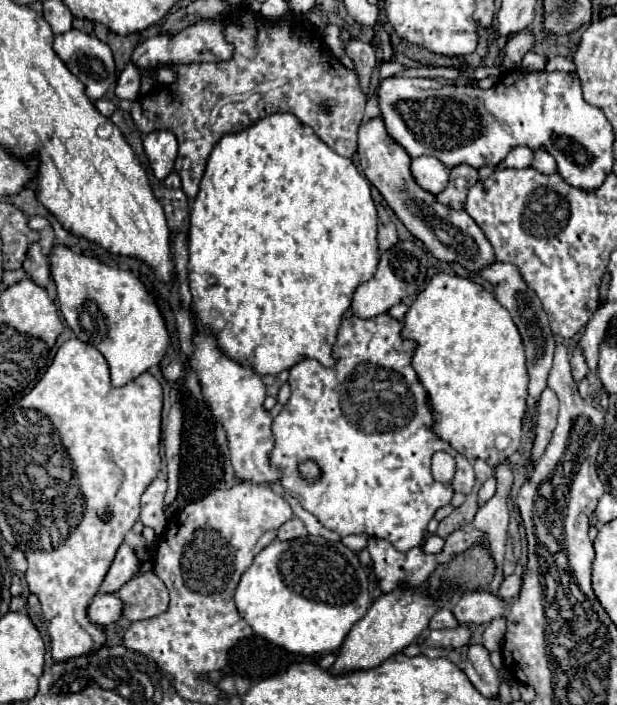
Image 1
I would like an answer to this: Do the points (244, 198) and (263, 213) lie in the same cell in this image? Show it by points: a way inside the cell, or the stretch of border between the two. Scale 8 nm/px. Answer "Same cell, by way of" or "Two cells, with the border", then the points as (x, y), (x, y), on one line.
Same cell, by way of (255, 202)

